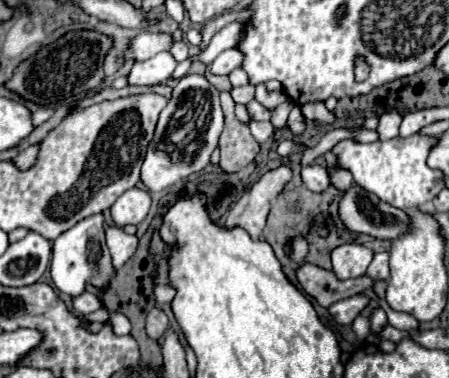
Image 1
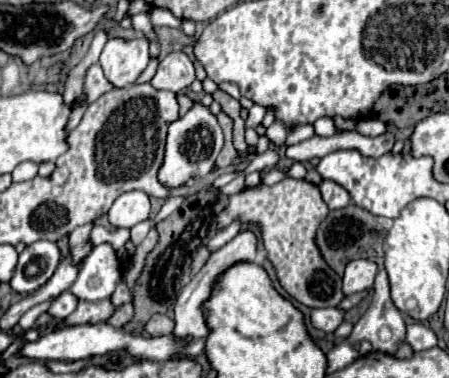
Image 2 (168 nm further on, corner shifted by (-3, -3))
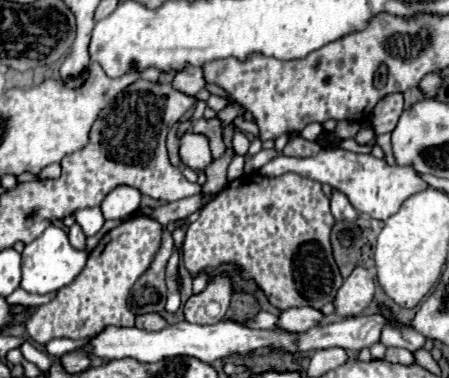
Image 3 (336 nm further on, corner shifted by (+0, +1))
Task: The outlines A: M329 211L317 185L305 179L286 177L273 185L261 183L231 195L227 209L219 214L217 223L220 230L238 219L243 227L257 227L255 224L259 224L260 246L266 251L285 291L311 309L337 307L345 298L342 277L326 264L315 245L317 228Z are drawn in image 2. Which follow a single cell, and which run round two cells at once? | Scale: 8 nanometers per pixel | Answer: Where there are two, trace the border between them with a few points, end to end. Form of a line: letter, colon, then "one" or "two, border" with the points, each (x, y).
A: one

